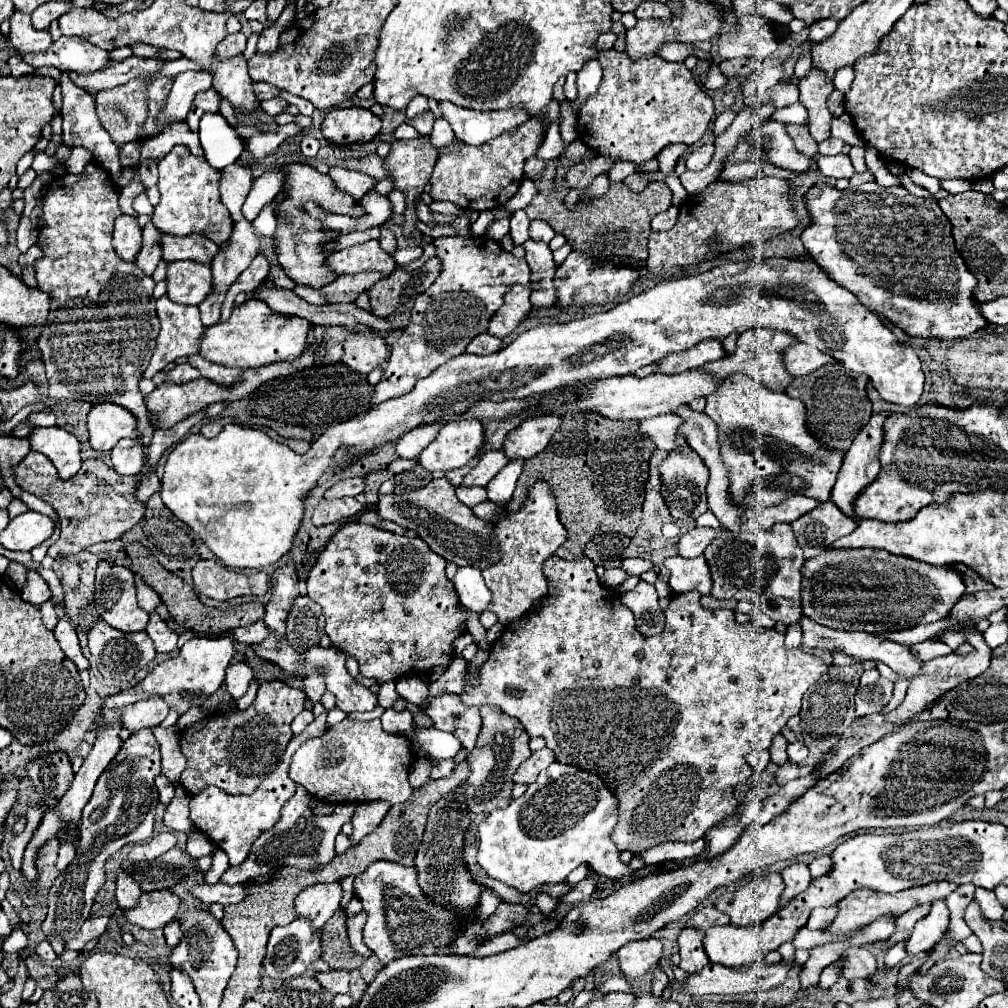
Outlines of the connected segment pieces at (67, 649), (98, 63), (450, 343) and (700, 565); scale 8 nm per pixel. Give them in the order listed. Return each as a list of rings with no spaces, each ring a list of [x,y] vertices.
[[[65,613],[63,619],[57,623],[57,627],[55,627],[53,633],[55,633],[55,637],[57,637],[57,641],[59,641],[61,649],[63,649],[63,653],[77,665],[77,669],[79,669],[79,671],[89,669],[89,661],[87,661],[87,657],[81,653],[81,647],[79,647],[77,635],[75,635],[75,629],[73,629],[73,625],[69,623],[67,613]]]
[[[61,37],[57,39],[47,53],[31,53],[21,55],[33,67],[57,67],[59,71],[75,71],[79,75],[87,75],[99,71],[111,63],[109,51],[87,43],[87,39],[79,37]]]
[[[439,237],[435,239],[437,257],[443,261],[443,271],[435,283],[419,295],[411,309],[411,321],[403,337],[391,347],[391,357],[383,371],[381,381],[375,385],[371,407],[387,399],[395,399],[413,389],[417,379],[431,375],[445,361],[465,353],[465,347],[479,333],[487,331],[489,319],[503,305],[505,293],[517,283],[537,289],[539,283],[531,281],[531,269],[523,257],[515,257],[499,247],[491,237]]]
[[[669,557],[665,559],[665,569],[669,571],[669,581],[671,589],[675,593],[681,591],[699,591],[701,595],[709,595],[711,591],[711,573],[707,567],[705,557],[695,557],[695,559],[685,559],[685,557]]]

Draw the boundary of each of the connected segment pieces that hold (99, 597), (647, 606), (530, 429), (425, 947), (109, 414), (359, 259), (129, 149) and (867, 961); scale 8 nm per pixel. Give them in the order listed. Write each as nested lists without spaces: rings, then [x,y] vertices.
[[[101,561],[97,567],[97,579],[95,579],[95,605],[97,613],[103,621],[107,621],[111,627],[119,631],[145,631],[149,615],[139,607],[137,603],[137,587],[133,581],[133,573],[125,567],[111,565],[107,561]]]
[[[639,581],[639,585],[633,591],[621,595],[621,603],[633,611],[641,635],[653,637],[663,631],[665,615],[659,607],[659,597],[653,585]]]
[[[537,415],[533,419],[527,419],[525,423],[521,423],[515,431],[511,431],[511,435],[507,435],[505,439],[505,455],[509,459],[529,459],[537,453],[541,453],[551,435],[557,431],[557,427],[561,425],[561,417],[557,415]]]
[[[385,859],[375,861],[367,867],[367,871],[363,871],[363,875],[355,877],[355,895],[361,899],[369,917],[363,929],[363,941],[383,965],[407,955],[445,953],[443,949],[459,933],[455,915],[427,901],[419,891],[417,873],[413,867],[387,863]]]
[[[97,403],[97,405],[93,405],[93,409],[87,415],[87,427],[89,427],[91,447],[95,451],[109,451],[123,437],[139,439],[139,431],[135,431],[135,427],[137,427],[135,415],[131,415],[131,411],[127,411],[125,407],[119,407],[115,403]]]
[[[367,241],[349,249],[327,253],[327,269],[331,269],[337,277],[359,275],[363,271],[377,271],[387,277],[395,271],[395,261],[379,247],[379,241]]]
[[[138,140],[126,143],[119,150],[121,165],[127,167],[138,164],[140,161],[140,150],[141,143]]]
[[[849,947],[845,951],[845,967],[843,967],[843,975],[851,975],[851,979],[861,977],[861,979],[869,979],[873,975],[879,973],[877,967],[877,959],[873,957],[873,953],[869,949],[863,947]]]

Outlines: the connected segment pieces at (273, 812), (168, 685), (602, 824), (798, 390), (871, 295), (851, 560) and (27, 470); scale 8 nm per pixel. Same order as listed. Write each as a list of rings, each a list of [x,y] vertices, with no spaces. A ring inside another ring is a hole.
[[[323,711],[319,717],[313,719],[313,723],[309,723],[305,727],[305,731],[301,735],[295,735],[285,753],[281,763],[277,765],[277,769],[259,785],[259,789],[253,795],[227,795],[225,791],[217,789],[217,787],[205,787],[199,795],[191,797],[191,821],[195,823],[195,827],[199,831],[203,831],[219,849],[223,849],[229,855],[229,863],[231,865],[239,865],[245,861],[251,843],[265,831],[271,829],[277,819],[279,819],[279,811],[283,807],[283,803],[295,793],[295,781],[291,781],[289,777],[289,763],[293,753],[299,749],[301,743],[305,743],[307,739],[311,739],[313,735],[323,735],[327,725],[325,725],[325,717],[327,713]]]
[[[191,637],[189,641],[185,641],[185,645],[179,649],[179,653],[171,659],[165,659],[163,663],[159,663],[151,673],[147,673],[147,677],[137,683],[131,689],[119,691],[115,695],[105,697],[101,711],[109,711],[109,709],[123,709],[139,699],[145,699],[149,695],[169,695],[169,693],[189,693],[189,695],[211,695],[215,693],[225,677],[225,669],[231,661],[231,657],[235,655],[235,647],[231,637]]]
[[[555,761],[555,763],[551,763],[543,773],[539,773],[537,781],[535,781],[533,785],[529,785],[527,791],[525,791],[519,799],[513,799],[513,803],[511,803],[507,809],[499,809],[499,811],[489,813],[487,819],[479,825],[479,853],[477,853],[477,861],[479,861],[479,865],[487,871],[489,877],[493,877],[493,879],[497,879],[497,881],[501,881],[501,883],[505,883],[505,885],[509,885],[509,887],[521,891],[521,893],[527,893],[527,891],[537,889],[537,887],[547,885],[547,883],[565,881],[567,875],[569,875],[577,865],[581,865],[581,863],[587,863],[593,871],[597,871],[597,873],[603,875],[603,877],[613,877],[613,879],[627,877],[627,875],[631,875],[631,869],[629,869],[629,865],[625,865],[625,863],[619,861],[619,851],[617,851],[617,847],[611,843],[611,831],[613,831],[613,827],[615,827],[615,823],[617,823],[617,811],[615,811],[615,807],[617,807],[617,805],[615,805],[615,797],[611,795],[609,787],[603,783],[603,779],[599,779],[595,773],[589,773],[589,771],[583,771],[583,769],[577,769],[577,767],[563,765],[563,763],[557,763],[557,761]],[[545,839],[565,839],[565,857],[563,857],[563,853],[561,853],[561,857],[557,857],[557,855],[553,855],[553,857],[551,857],[551,855],[545,855],[543,847],[551,847],[551,843],[543,843]]]
[[[835,363],[835,365],[821,367],[811,375],[797,377],[785,393],[789,397],[799,397],[805,403],[807,429],[819,443],[823,443],[829,449],[847,451],[859,429],[863,429],[869,417],[873,415],[871,401],[865,393],[865,385],[867,385],[867,375],[847,371],[845,367]]]
[[[877,181],[865,187],[847,187],[843,191],[825,183],[813,185],[805,193],[811,225],[801,233],[807,253],[835,279],[839,285],[857,295],[867,309],[885,315],[897,327],[915,337],[957,339],[987,325],[973,301],[973,287],[977,279],[965,267],[955,249],[951,223],[935,201],[925,201],[911,195],[903,187],[881,187]]]
[[[829,549],[807,559],[801,573],[801,613],[819,625],[839,631],[867,631],[877,635],[903,631],[919,623],[933,623],[947,617],[949,609],[965,595],[963,575],[955,567],[935,567],[883,549]]]
[[[31,451],[17,465],[15,477],[19,487],[49,503],[59,515],[61,537],[47,551],[47,555],[53,559],[65,559],[69,555],[85,551],[95,543],[119,539],[133,525],[137,525],[137,521],[141,521],[145,515],[145,505],[139,503],[139,499],[135,499],[135,485],[143,475],[135,475],[135,477],[119,475],[115,473],[113,467],[109,467],[101,459],[83,461],[83,467],[79,469],[79,473],[63,481],[61,477],[57,477],[57,469],[53,467],[49,457],[45,457],[43,453]]]

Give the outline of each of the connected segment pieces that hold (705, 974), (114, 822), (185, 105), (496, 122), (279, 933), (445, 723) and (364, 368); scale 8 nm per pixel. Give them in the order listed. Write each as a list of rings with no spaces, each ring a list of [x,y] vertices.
[[[797,949],[793,961],[781,959],[779,963],[773,963],[773,965],[755,963],[755,965],[739,967],[739,969],[719,967],[715,963],[709,963],[699,973],[689,975],[687,983],[683,985],[683,993],[687,993],[687,995],[737,995],[737,993],[751,993],[751,991],[771,991],[787,979],[787,975],[793,967],[803,967],[805,961],[809,959],[809,955],[811,955],[809,950]]]
[[[151,729],[135,731],[123,745],[121,751],[111,761],[111,767],[103,771],[97,779],[95,791],[83,809],[81,819],[81,841],[77,845],[77,855],[71,865],[53,881],[49,889],[49,913],[41,929],[49,939],[57,955],[61,955],[63,943],[71,939],[83,921],[91,915],[91,907],[97,891],[105,881],[103,863],[115,851],[127,843],[143,843],[153,833],[155,805],[159,803],[157,787],[153,779],[161,773],[161,753]]]
[[[185,71],[175,77],[175,83],[167,95],[167,103],[163,103],[163,111],[159,111],[159,131],[155,135],[145,135],[141,143],[147,143],[173,123],[185,121],[187,111],[191,107],[193,97],[199,91],[205,91],[211,87],[211,73],[209,71]]]
[[[439,103],[443,117],[453,127],[457,139],[467,145],[483,145],[489,139],[497,137],[503,131],[511,131],[523,121],[527,121],[527,113],[523,111],[473,111],[465,107],[455,107],[453,103]]]
[[[295,919],[285,927],[275,927],[269,935],[263,969],[273,979],[299,977],[321,957],[321,935],[311,927],[311,919]]]
[[[439,695],[431,701],[426,714],[433,719],[437,729],[449,731],[459,739],[461,749],[453,757],[455,765],[465,761],[469,751],[475,747],[481,729],[479,709],[463,705],[459,695]]]
[[[353,337],[345,341],[345,355],[343,363],[349,365],[353,371],[369,375],[373,369],[385,365],[389,349],[385,339],[379,337]]]

